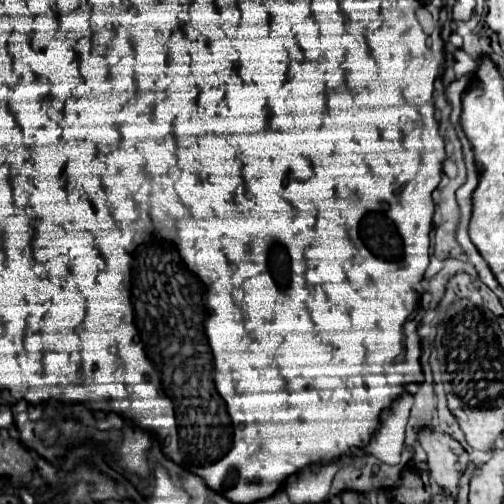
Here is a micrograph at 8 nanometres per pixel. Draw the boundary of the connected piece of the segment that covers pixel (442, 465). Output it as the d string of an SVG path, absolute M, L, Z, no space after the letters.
M436 429L420 431L420 445L428 455L428 471L434 483L450 497L458 497L458 481L470 461L464 447Z

